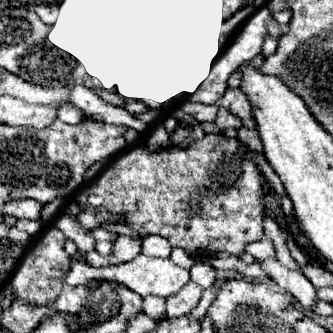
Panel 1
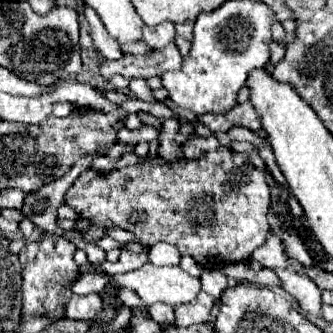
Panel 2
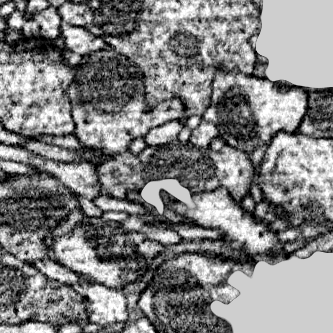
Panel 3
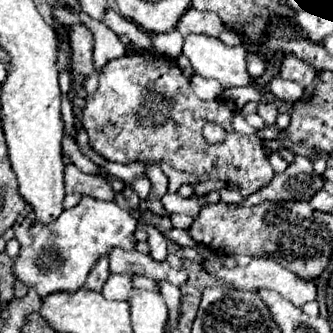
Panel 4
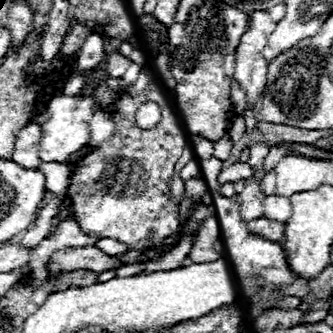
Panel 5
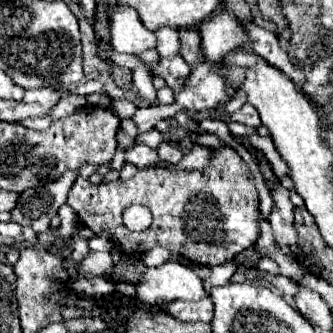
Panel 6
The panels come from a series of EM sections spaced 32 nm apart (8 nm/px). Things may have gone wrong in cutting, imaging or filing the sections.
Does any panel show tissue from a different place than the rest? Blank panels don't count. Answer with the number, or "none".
3

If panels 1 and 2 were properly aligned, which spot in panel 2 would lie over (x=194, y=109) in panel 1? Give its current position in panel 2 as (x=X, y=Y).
(x=208, y=121)

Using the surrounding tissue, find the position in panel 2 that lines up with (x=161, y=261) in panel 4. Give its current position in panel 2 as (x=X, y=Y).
(x=134, y=78)

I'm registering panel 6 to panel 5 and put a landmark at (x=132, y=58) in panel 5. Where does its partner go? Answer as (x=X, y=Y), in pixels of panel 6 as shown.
(x=86, y=247)

